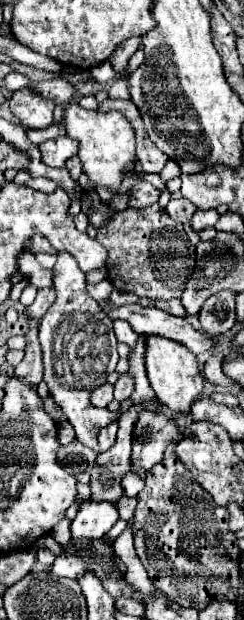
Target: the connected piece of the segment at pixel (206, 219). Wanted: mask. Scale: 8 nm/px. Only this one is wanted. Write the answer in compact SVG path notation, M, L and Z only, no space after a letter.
M196 210L196 214L192 216L192 228L196 230L196 232L200 232L202 228L208 228L208 226L214 226L216 222L218 222L218 218L220 218L220 214L218 214L218 210Z

